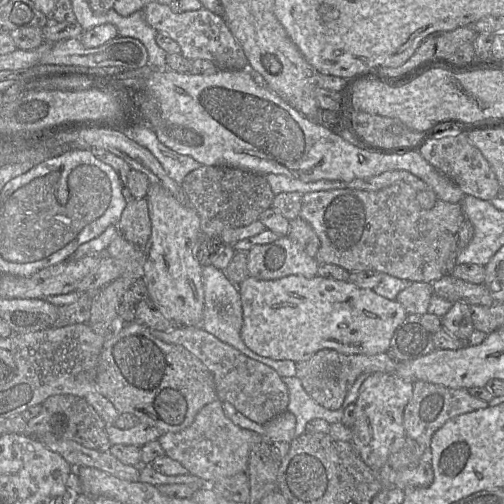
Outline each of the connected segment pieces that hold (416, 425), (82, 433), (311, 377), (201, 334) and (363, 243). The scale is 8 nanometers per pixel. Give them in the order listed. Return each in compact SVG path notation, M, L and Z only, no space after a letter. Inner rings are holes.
M422 380L415 381L412 397L407 403L403 414L406 436L417 441L423 447L423 453L425 453L433 434L446 421L458 415L487 407L489 407L488 402L471 396L468 389L447 388Z
M68 394L48 397L41 403L41 410L27 421L28 435L39 437L51 434L59 440L76 442L86 448L108 452L111 444L105 431L106 423L85 399Z
M323 349L310 359L295 363L295 376L300 379L303 388L316 403L328 410L336 410L342 406L349 389L361 374L395 373L398 362L387 353L349 355L331 349Z
M179 326L168 331L152 329L151 333L156 338L182 346L195 355L212 373L218 400L229 402L251 421L264 425L287 410L288 389L274 369L245 356L200 326Z
M400 180L378 191L332 189L302 195L299 218L306 221L320 241L315 256L318 264L334 264L349 272L371 270L412 282L432 283L451 274L458 253L458 232L465 221L460 203L436 200L431 209L423 209L417 201L417 191Z

